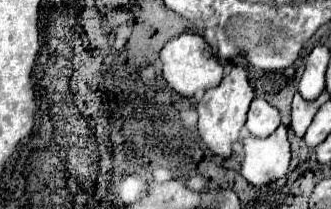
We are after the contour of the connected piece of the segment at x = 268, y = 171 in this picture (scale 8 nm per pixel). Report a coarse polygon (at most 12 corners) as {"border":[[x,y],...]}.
{"border":[[287,127],[245,137],[241,175],[267,185],[287,173]]}

